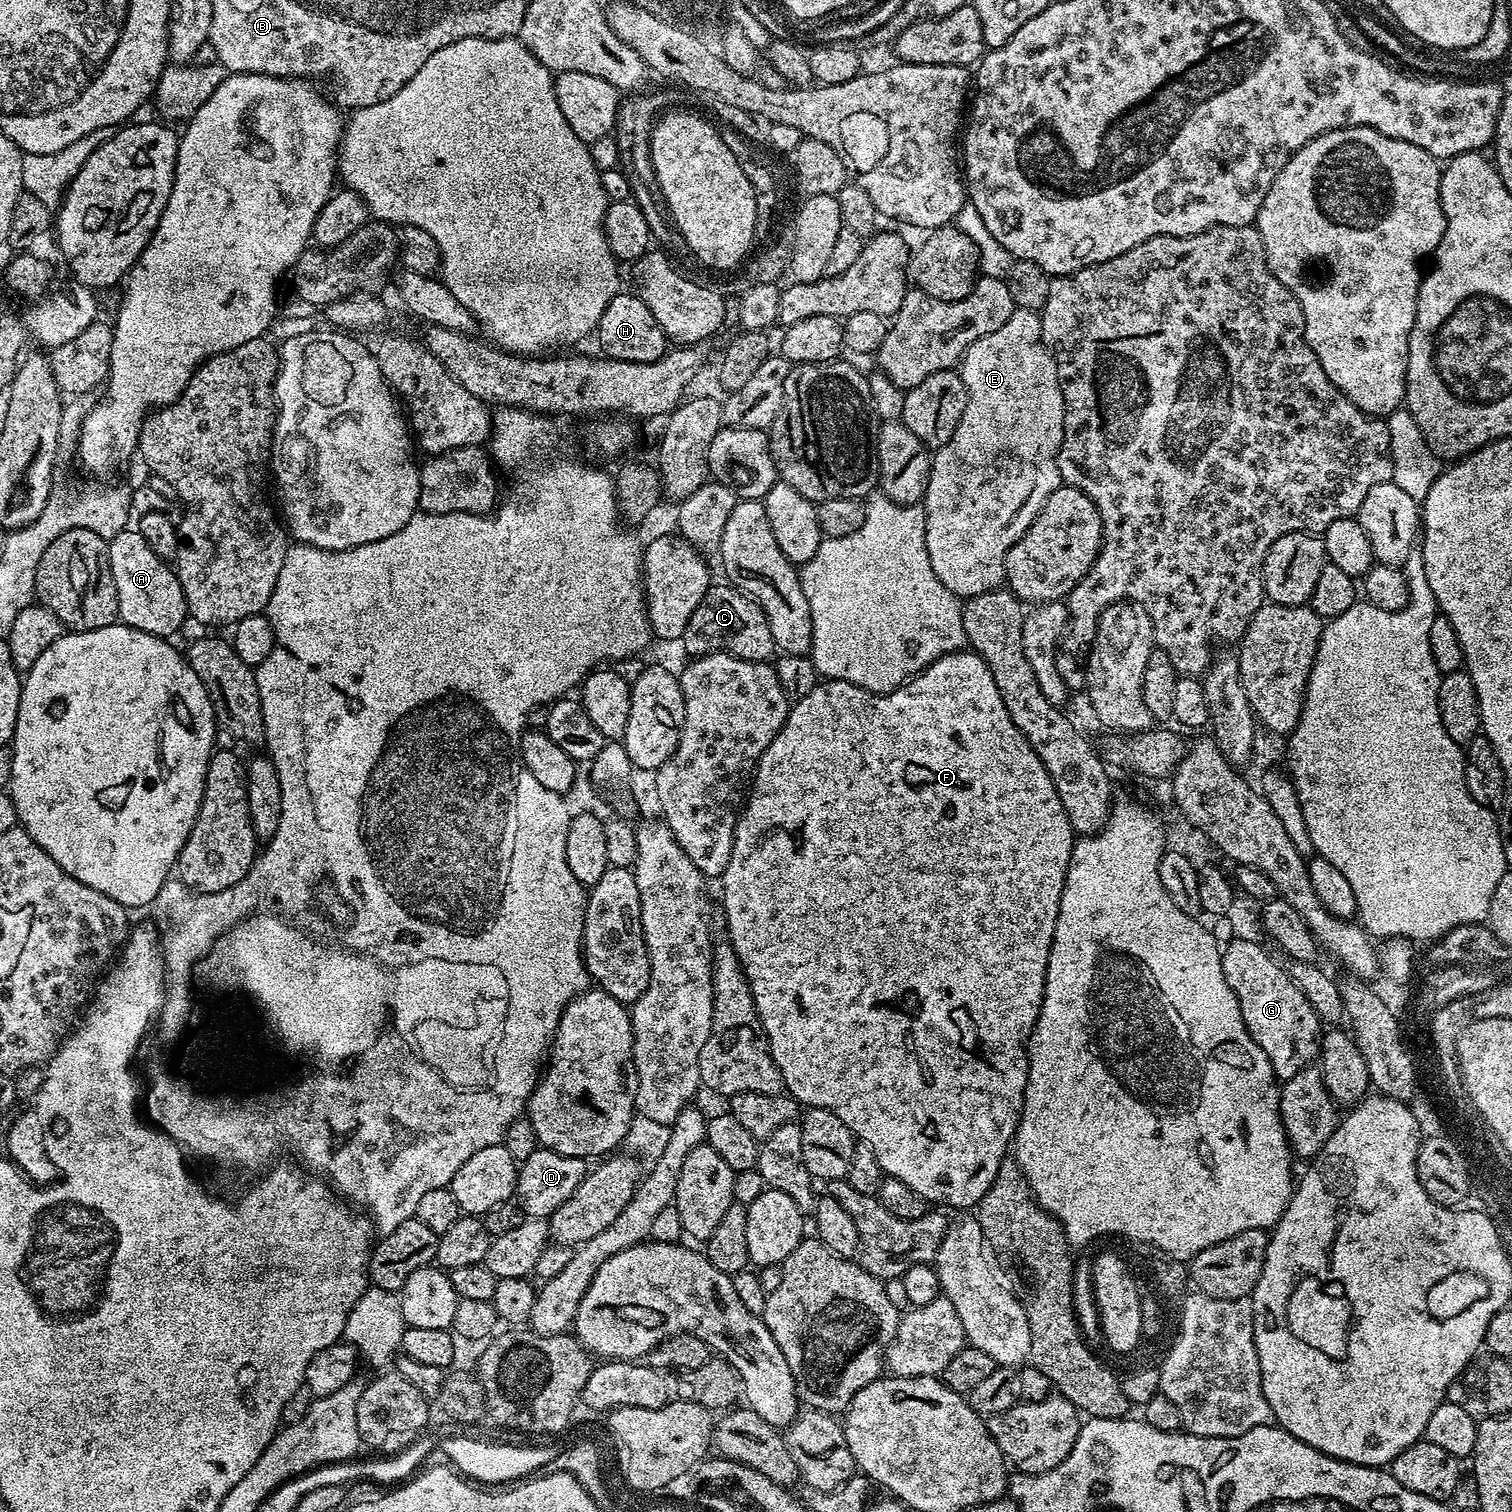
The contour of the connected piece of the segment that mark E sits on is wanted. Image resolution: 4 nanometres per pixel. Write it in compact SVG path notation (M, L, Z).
M1017 308L1010 314L1010 318L1006 318L1006 322L1002 322L1002 326L998 326L998 330L975 340L964 352L964 359L958 365L958 375L964 384L964 392L966 397L968 396L968 401L965 402L964 409L960 412L960 421L957 422L952 437L940 449L935 449L928 489L922 501L922 511L926 554L938 582L942 582L942 586L946 586L946 590L950 590L954 595L967 598L983 592L992 592L1005 583L1004 559L1006 554L1020 541L1024 531L1034 522L1046 498L1050 498L1050 494L1054 494L1054 490L1061 487L1062 481L1060 473L1056 471L1054 459L1054 441L1064 431L1064 399L1058 382L1056 363L1048 352L1048 347L1044 345L1044 339L1040 333L1039 315L1030 308Z

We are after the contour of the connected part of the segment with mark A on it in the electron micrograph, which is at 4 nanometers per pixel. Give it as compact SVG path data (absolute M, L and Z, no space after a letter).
M138 530L119 532L108 541L107 575L116 591L115 609L119 619L146 634L165 638L172 635L189 619L186 598L173 565L158 558Z

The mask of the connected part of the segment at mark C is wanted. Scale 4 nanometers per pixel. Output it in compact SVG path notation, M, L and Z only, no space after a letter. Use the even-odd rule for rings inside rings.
M727 582L713 583L702 602L698 602L694 614L688 619L683 644L689 652L687 655L692 658L711 652L728 652L743 660L768 662L773 659L772 652L777 651L774 634L770 634L770 622L766 622L766 614L760 605Z

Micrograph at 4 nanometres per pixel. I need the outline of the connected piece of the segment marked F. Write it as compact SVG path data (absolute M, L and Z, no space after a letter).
M959 650L959 651L957 651L957 652L949 652L949 653L948 653L948 654L947 654L947 655L944 655L944 656L939 656L939 657L937 657L937 659L936 659L936 660L935 660L935 661L934 661L934 663L932 663L932 664L929 664L929 665L928 665L928 667L927 667L927 668L925 668L925 669L924 669L924 671L923 671L923 672L921 672L921 673L919 673L919 674L917 674L917 675L915 675L915 676L913 676L913 677L912 677L912 679L911 679L911 680L909 680L909 681L907 681L907 683L905 683L905 684L904 684L904 685L903 685L903 686L901 686L901 687L899 687L899 688L895 688L895 690L893 690L893 692L881 692L881 693L879 693L879 694L877 694L877 693L874 693L874 692L867 692L867 691L866 691L866 689L864 689L864 688L859 688L859 687L858 687L858 686L854 686L854 685L853 685L853 684L851 684L851 683L850 683L850 682L846 682L846 681L845 681L845 680L829 680L829 679L825 679L825 680L824 680L824 681L823 681L823 682L820 682L820 683L817 683L817 684L816 684L816 685L815 685L815 686L814 686L814 687L812 687L812 689L811 689L811 690L810 690L810 692L809 692L809 693L806 693L806 695L805 695L805 696L801 696L801 697L799 697L799 699L797 699L797 700L796 700L796 701L795 701L795 703L793 703L793 704L792 704L792 705L791 705L791 707L789 707L789 709L788 709L788 717L787 717L787 718L786 718L786 722L785 722L785 723L784 723L784 725L783 725L783 726L782 726L782 730L781 730L781 731L780 731L780 732L779 732L779 733L778 733L778 734L777 734L777 736L775 736L775 737L774 737L774 738L773 738L773 739L772 739L772 741L771 741L771 742L770 742L770 746L769 746L769 747L768 747L768 748L767 748L767 750L766 750L766 751L765 751L765 752L763 752L763 754L761 754L761 756L760 756L760 763L759 763L759 764L757 764L757 765L756 765L756 767L755 767L755 769L754 769L754 779L753 779L753 780L752 780L752 781L751 781L751 784L750 784L750 792L751 792L751 788L752 788L752 797L750 797L750 798L749 798L749 800L748 800L748 805L746 805L746 806L745 806L745 808L744 808L744 813L743 813L743 812L742 812L742 811L741 811L741 812L740 812L740 813L739 813L739 816L738 816L738 819L737 819L737 822L736 822L736 833L735 833L735 834L734 834L734 844L733 844L733 846L732 846L732 853L731 853L731 854L730 854L730 862L726 862L726 870L725 870L725 871L724 871L724 875L723 875L723 877L722 877L722 883L724 883L724 920L725 920L725 922L726 922L726 923L728 923L728 932L726 932L726 936L727 936L727 939L729 939L729 940L731 940L731 942L732 942L732 948L733 948L733 950L735 950L735 952L736 952L736 953L737 953L737 954L738 954L738 958L739 958L739 959L740 959L740 965L741 965L741 966L742 966L742 970L743 970L743 971L744 971L744 976L745 976L745 977L746 977L746 979L748 979L748 985L749 985L749 986L750 986L750 990L751 990L751 991L752 991L752 997L753 997L753 998L754 998L754 1002L755 1002L755 1003L756 1003L756 1014L757 1014L757 1016L759 1016L759 1017L760 1017L760 1021L761 1021L761 1022L762 1022L762 1026L763 1026L763 1027L764 1027L764 1032L765 1032L765 1033L766 1033L766 1035L767 1035L767 1036L768 1036L768 1049L770 1049L770 1051L771 1051L771 1052L772 1052L772 1057L773 1057L773 1058L774 1058L774 1062L775 1062L775 1063L776 1063L776 1065L777 1065L777 1066L778 1066L778 1070L779 1070L779 1071L780 1071L780 1073L781 1073L781 1074L782 1074L782 1078L783 1078L783 1079L784 1079L784 1086L785 1086L785 1089L786 1089L786 1092L787 1092L787 1095L790 1095L790 1096L793 1096L793 1098L795 1098L795 1099L796 1099L796 1101L798 1101L798 1102L799 1102L799 1103L800 1103L800 1104L801 1104L801 1105L804 1105L804 1106L807 1106L807 1107L808 1107L808 1108L825 1108L825 1109L826 1109L826 1110L830 1110L830 1111L831 1111L831 1112L833 1112L833 1113L834 1113L834 1114L838 1114L838 1118L842 1118L842 1122L846 1122L846 1126L847 1126L847 1127L848 1127L848 1129L850 1129L850 1131L852 1131L852 1135L853 1135L853 1136L855 1136L855 1137L856 1137L856 1139L857 1139L857 1141L859 1141L859 1143L862 1143L862 1144L868 1144L868 1145L869 1145L869 1146L870 1146L870 1150L874 1150L874 1158L878 1158L878 1166L879 1166L879 1167L880 1167L880 1171L881 1171L881 1173L883 1173L883 1175L884 1175L884 1176L893 1176L893 1177L894 1177L894 1178L898 1178L898 1182L906 1182L906 1186L910 1186L910 1190L914 1190L914 1194L922 1194L922 1198L923 1198L923 1199L924 1199L924 1200L927 1200L927 1201L928 1201L928 1203L929 1203L929 1205L932 1205L932 1206L943 1206L943 1207L944 1207L944 1208L945 1208L945 1209L948 1209L948 1208L956 1208L956 1209L952 1209L952 1210L972 1210L972 1209L975 1209L975 1207L976 1207L976 1203L977 1203L977 1202L979 1202L979 1201L980 1201L980 1199L981 1199L981 1198L982 1198L982 1194L986 1194L986 1190L990 1190L990 1182L994 1182L994 1174L998 1174L998 1166L999 1166L999 1165L1000 1165L1000 1164L1001 1164L1001 1163L1002 1163L1002 1161L1003 1161L1003 1160L1005 1160L1005 1159L1006 1159L1006 1157L1007 1157L1007 1156L1008 1156L1008 1155L1009 1155L1009 1152L1010 1152L1010 1145L1011 1145L1011 1144L1012 1144L1012 1143L1013 1143L1013 1140L1014 1140L1014 1137L1015 1137L1015 1135L1016 1135L1016 1124L1017 1124L1017 1122L1018 1122L1018 1121L1019 1121L1019 1120L1020 1120L1020 1111L1021 1111L1021 1110L1022 1110L1022 1102L1023 1102L1023 1101L1024 1101L1024 1087L1025 1087L1025 1086L1026 1086L1026 1082L1027 1082L1027 1081L1028 1081L1028 1049L1027 1049L1027 1047L1026 1047L1026 1045L1027 1045L1027 1042L1028 1042L1028 1038L1029 1038L1029 1036L1031 1036L1031 1035L1032 1035L1032 1028L1033 1028L1033 1026L1035 1026L1035 1024L1036 1024L1036 1019L1037 1019L1037 1018L1038 1018L1038 1014L1039 1014L1039 1013L1040 1013L1040 1007L1041 1007L1041 1006L1042 1006L1042 1002L1043 1002L1043 1001L1044 1001L1044 979L1045 979L1045 978L1046 978L1046 970L1047 970L1047 969L1048 969L1048 955L1049 955L1049 954L1050 954L1050 946L1051 946L1051 945L1052 945L1052 939L1053 939L1053 938L1054 938L1054 926L1055 926L1055 925L1056 925L1056 919L1057 919L1057 918L1058 918L1058 906L1059 906L1059 905L1060 905L1060 894L1061 894L1061 892L1062 892L1062 886L1063 886L1063 885L1064 885L1064 878L1065 878L1065 874L1066 874L1066 870L1067 870L1067 869L1068 869L1068 862L1069 862L1069 858L1070 858L1070 857L1072 857L1072 845L1073 845L1073 843L1074 843L1074 833L1073 833L1073 831L1072 831L1072 824L1071 824L1071 823L1070 823L1070 822L1069 822L1069 820L1068 820L1068 815L1067 815L1067 814L1066 814L1066 810L1065 810L1065 809L1064 809L1064 807L1063 807L1063 806L1062 806L1062 798L1058 798L1058 790L1054 790L1054 782L1050 782L1050 774L1046 774L1046 766L1042 766L1042 762L1041 762L1041 761L1040 761L1040 759L1039 759L1039 758L1038 758L1038 754L1034 754L1034 750L1033 750L1033 749L1032 749L1032 747L1031 747L1031 746L1030 746L1030 742L1026 742L1026 738L1025 738L1025 737L1024 737L1024 736L1023 736L1023 735L1022 735L1022 734L1021 734L1021 732L1020 732L1020 731L1019 731L1019 730L1018 730L1018 726L1014 726L1014 722L1013 722L1013 721L1012 721L1012 719L1011 719L1011 718L1010 718L1010 714L1009 714L1009 713L1008 713L1008 711L1007 711L1007 710L1006 710L1006 702L1002 702L1002 694L998 694L998 686L994 686L994 678L993 678L993 677L992 677L992 675L991 675L991 674L990 674L990 670L989 670L989 669L988 669L988 667L987 667L987 666L986 666L986 662L982 662L982 658L981 658L981 657L980 657L980 656L978 656L978 655L976 655L976 653L975 653L975 652L973 652L973 651L971 651L971 650Z

